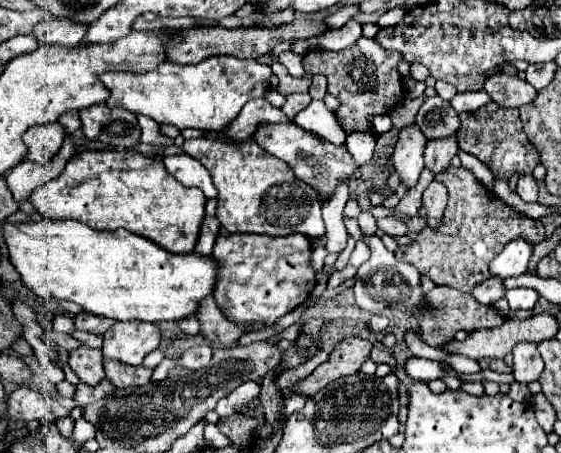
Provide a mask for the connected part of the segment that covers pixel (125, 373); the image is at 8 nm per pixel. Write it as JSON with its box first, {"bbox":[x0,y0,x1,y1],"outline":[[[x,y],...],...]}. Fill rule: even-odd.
{"bbox":[104,358,152,390],"outline":[[[104,358],[106,378],[112,382],[116,390],[124,390],[128,386],[144,386],[150,382],[152,370],[146,366],[128,366],[124,362],[116,362],[112,358]]]}

